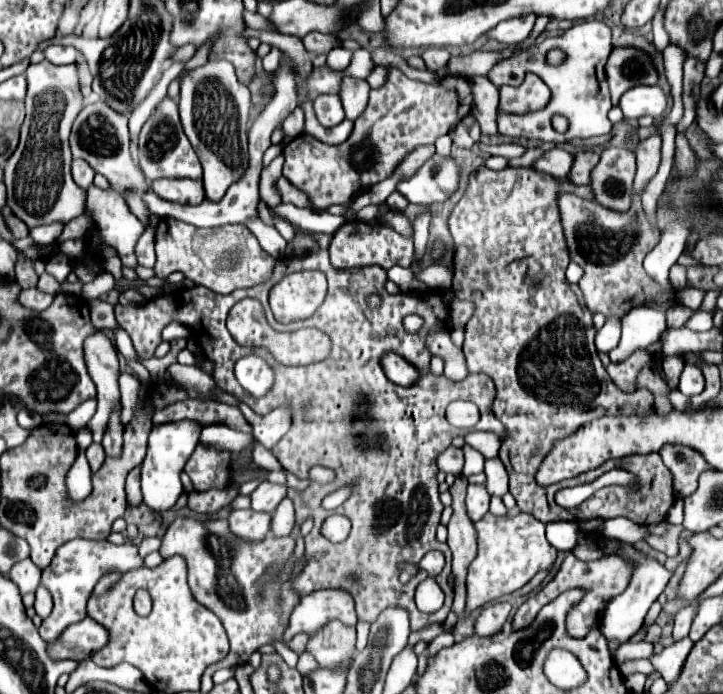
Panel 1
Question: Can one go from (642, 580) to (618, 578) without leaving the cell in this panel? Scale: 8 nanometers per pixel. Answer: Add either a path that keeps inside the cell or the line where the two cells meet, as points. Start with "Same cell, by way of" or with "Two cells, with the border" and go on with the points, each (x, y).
Two cells, with the border (599, 627), (602, 614), (604, 614), (608, 602), (626, 590), (634, 573), (635, 562), (625, 559), (623, 556), (618, 556), (617, 553)

